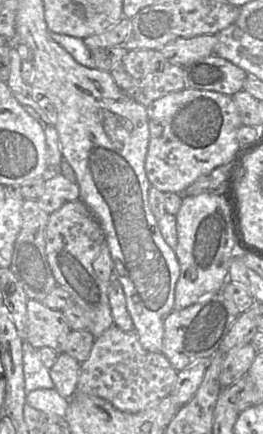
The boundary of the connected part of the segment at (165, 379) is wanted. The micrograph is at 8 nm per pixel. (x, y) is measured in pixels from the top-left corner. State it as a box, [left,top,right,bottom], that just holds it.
[76,326,177,413]

